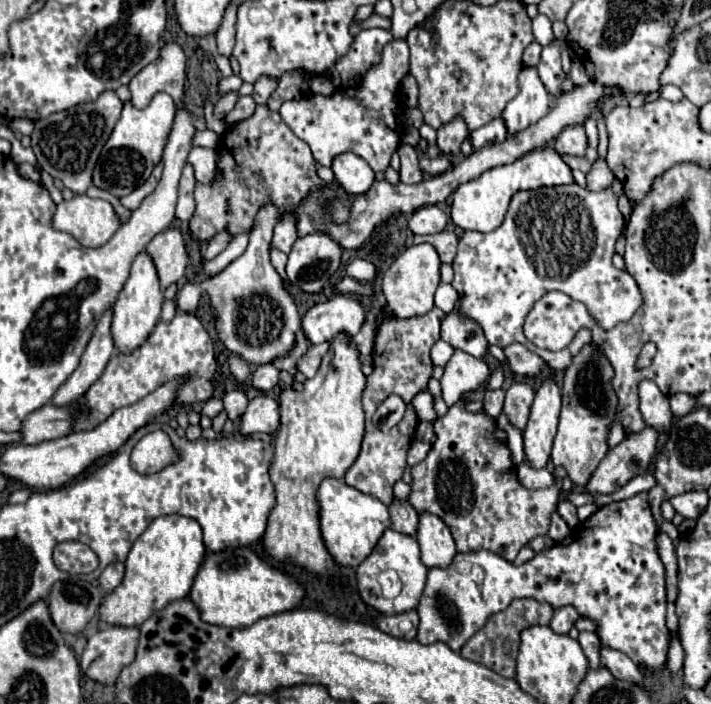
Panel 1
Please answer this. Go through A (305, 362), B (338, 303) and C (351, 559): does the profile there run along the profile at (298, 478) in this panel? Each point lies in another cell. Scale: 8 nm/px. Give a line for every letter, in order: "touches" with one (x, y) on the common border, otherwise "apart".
A: touches (319, 364)
B: touches (341, 331)
C: touches (319, 517)

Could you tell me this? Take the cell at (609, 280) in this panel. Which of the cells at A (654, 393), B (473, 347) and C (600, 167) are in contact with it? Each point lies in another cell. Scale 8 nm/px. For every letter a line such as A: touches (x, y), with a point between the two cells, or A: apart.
A: apart
B: touches (477, 323)
C: touches (596, 190)

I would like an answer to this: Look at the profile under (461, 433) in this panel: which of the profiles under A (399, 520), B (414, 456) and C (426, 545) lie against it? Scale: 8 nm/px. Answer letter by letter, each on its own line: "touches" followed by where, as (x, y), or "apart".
A: touches (412, 506)
B: touches (424, 457)
C: touches (445, 525)

